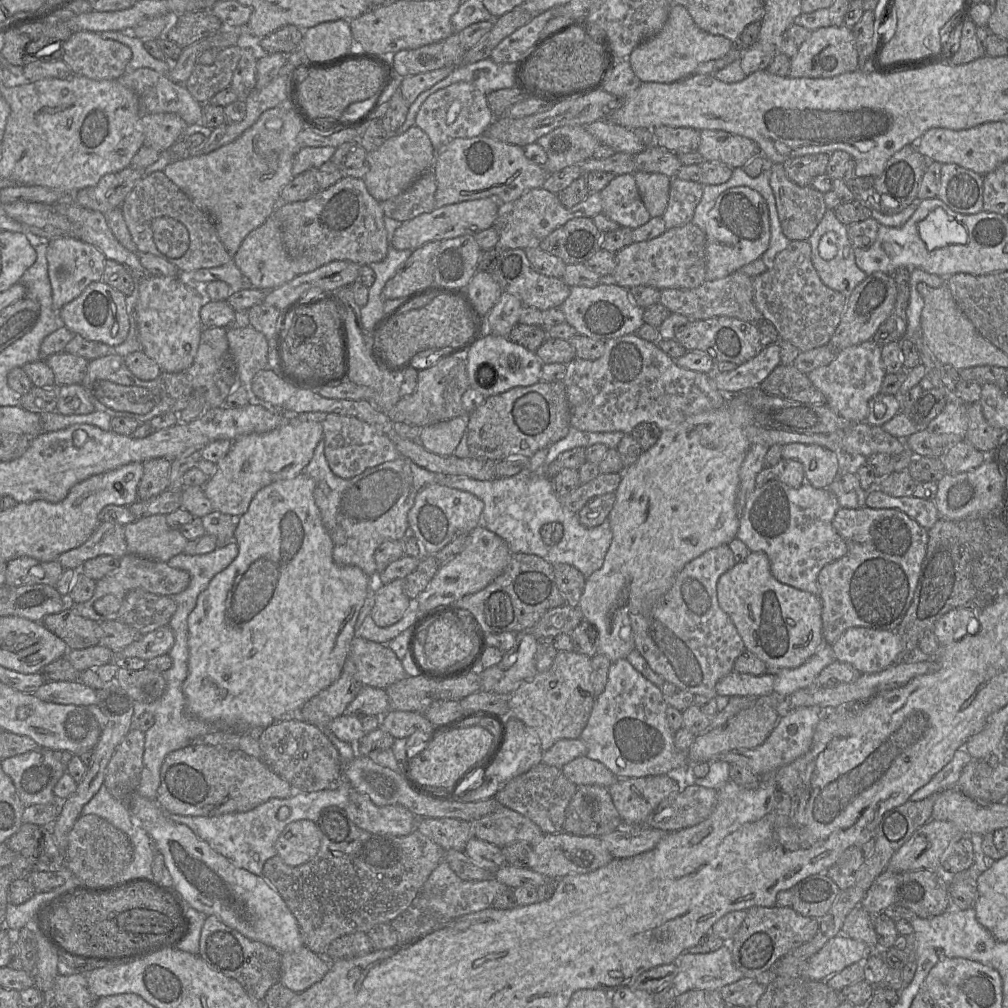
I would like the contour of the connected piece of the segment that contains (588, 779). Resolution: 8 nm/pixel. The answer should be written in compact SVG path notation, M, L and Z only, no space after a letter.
M580 756L562 767L562 773L575 785L601 785L610 787L617 778L607 767L598 761Z

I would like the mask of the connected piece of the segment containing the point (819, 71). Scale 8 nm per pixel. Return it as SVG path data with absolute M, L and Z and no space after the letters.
M846 25L823 27L811 31L798 52L791 57L789 77L829 78L860 68L860 59L852 29Z

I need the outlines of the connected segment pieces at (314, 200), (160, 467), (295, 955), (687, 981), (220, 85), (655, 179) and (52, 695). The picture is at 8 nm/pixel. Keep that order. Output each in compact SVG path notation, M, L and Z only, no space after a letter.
M343 177L325 190L320 190L307 200L291 203L278 203L270 217L278 222L284 248L291 261L296 276L311 272L336 260L354 262L360 266L385 259L388 251L387 232L384 225L384 212L380 202L373 198L360 178Z
M155 458L146 460L143 464L144 473L139 482L138 500L146 500L168 489L172 460Z
M306 946L281 954L279 981L294 993L301 993L321 981L330 964Z
M729 943L710 953L683 953L677 960L678 974L672 985L677 993L689 990L719 991L743 978L735 967Z
M238 45L219 50L213 64L194 66L185 88L200 104L208 103L215 94L230 86L240 58Z
M635 171L634 179L651 218L662 217L669 203L670 177L661 173Z
M46 681L34 693L45 702L90 706L96 704L96 690L80 681Z

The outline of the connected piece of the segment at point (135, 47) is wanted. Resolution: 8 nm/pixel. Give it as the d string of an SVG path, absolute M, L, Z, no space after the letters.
M111 32L111 38L128 46L132 52L132 58L128 63L128 71L135 71L140 68L149 68L162 75L168 75L171 69L171 61L161 61L151 56L143 46L143 41L136 38L130 32Z

